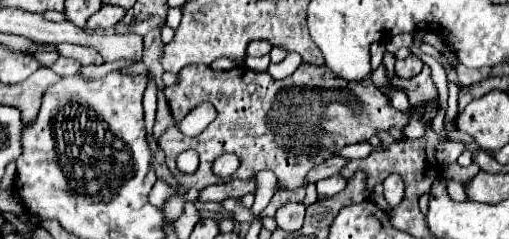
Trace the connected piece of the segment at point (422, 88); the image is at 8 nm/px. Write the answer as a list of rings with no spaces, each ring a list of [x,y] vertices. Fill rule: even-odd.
[[[424,65],[422,72],[418,76],[414,76],[412,80],[406,80],[406,82],[394,82],[396,86],[404,88],[408,98],[410,98],[410,104],[420,104],[420,102],[428,102],[432,98],[438,96],[438,90],[430,78],[430,66]]]

